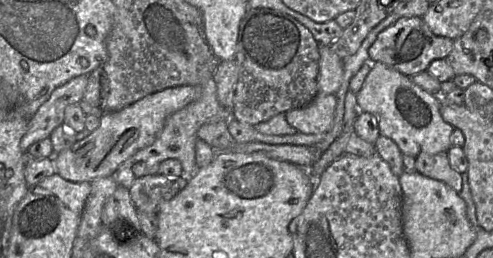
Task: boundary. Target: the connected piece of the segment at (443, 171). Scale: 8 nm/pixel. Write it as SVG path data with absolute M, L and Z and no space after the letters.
M446 152L419 154L415 158L415 168L416 172L443 182L457 193L462 189L461 174L450 166L448 154Z

